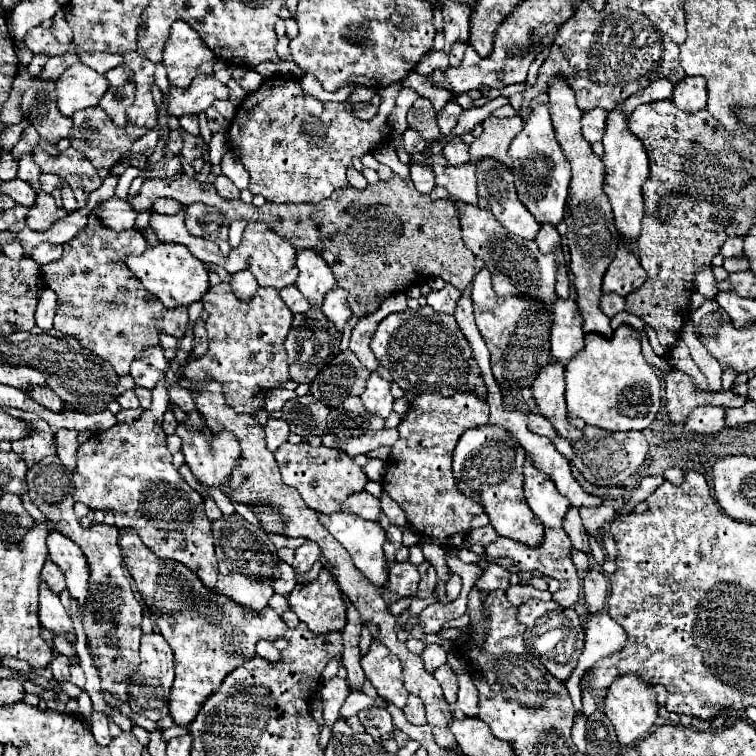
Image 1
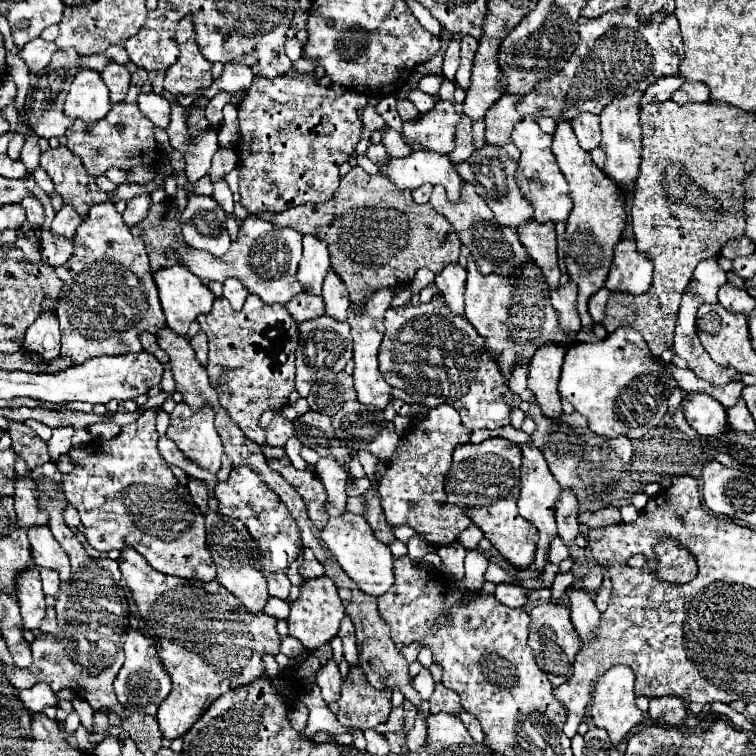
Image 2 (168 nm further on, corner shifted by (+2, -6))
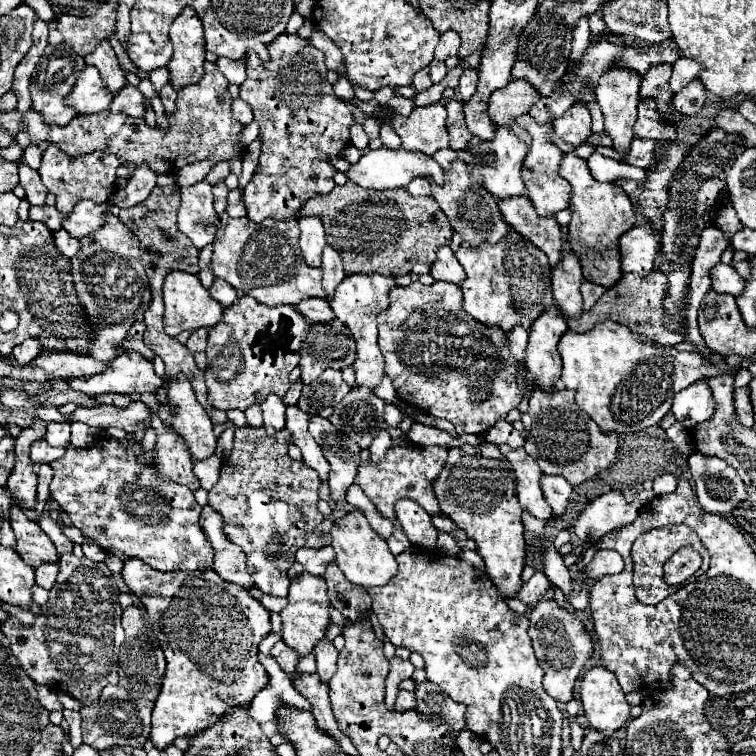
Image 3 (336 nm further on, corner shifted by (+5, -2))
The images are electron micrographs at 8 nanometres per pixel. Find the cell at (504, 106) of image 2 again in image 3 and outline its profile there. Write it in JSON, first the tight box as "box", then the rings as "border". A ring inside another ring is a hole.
{"box":[487,79,539,145],"border":[[[523,79],[509,81],[505,87],[497,89],[491,95],[487,115],[495,127],[511,129],[521,141],[525,141],[529,145],[531,135],[525,129],[521,129],[515,123],[515,119],[519,115],[527,113],[531,109],[531,105],[535,105],[535,101],[539,101],[539,93],[527,81],[523,81]]]}

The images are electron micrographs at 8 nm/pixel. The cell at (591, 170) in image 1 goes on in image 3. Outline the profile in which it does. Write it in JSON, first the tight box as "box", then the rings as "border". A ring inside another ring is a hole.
{"box":[559,151,635,287],"border":[[[569,151],[563,155],[559,163],[559,175],[569,181],[573,193],[571,193],[571,223],[569,223],[569,235],[567,241],[571,245],[571,251],[579,257],[583,277],[591,283],[611,287],[621,277],[621,261],[619,261],[619,237],[627,233],[635,223],[633,205],[627,197],[627,193],[617,187],[615,183],[599,183],[593,179],[587,167],[587,159],[581,159],[575,155],[575,151]]]}

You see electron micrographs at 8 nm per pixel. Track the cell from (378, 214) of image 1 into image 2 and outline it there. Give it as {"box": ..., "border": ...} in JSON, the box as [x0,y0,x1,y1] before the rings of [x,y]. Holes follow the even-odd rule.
{"box":[260,167,460,307],"border":[[[352,167],[350,173],[340,179],[340,189],[328,203],[304,203],[280,215],[262,213],[260,217],[276,227],[292,227],[302,235],[312,233],[326,241],[332,267],[348,287],[350,305],[354,307],[358,307],[364,297],[372,295],[380,287],[408,285],[418,267],[428,267],[430,271],[440,273],[446,265],[458,261],[460,255],[460,241],[454,227],[440,213],[436,213],[430,203],[416,203],[408,191],[400,191],[396,185],[390,185],[390,181],[382,175],[368,175],[362,167]]]}

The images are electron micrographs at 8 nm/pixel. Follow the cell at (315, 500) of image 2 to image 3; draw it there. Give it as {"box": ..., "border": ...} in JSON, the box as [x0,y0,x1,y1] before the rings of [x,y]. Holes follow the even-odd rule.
{"box":[209,429,331,597],"border":[[[237,429],[233,451],[223,461],[219,481],[209,491],[209,505],[223,517],[227,537],[247,555],[247,571],[253,577],[255,585],[263,593],[275,597],[285,597],[289,593],[291,581],[287,577],[287,569],[293,565],[291,555],[295,555],[299,547],[325,547],[331,543],[331,521],[323,517],[317,509],[317,491],[321,485],[319,475],[313,469],[307,469],[307,465],[289,457],[289,443],[291,435],[287,429],[275,433],[273,437],[267,437],[263,429]]]}

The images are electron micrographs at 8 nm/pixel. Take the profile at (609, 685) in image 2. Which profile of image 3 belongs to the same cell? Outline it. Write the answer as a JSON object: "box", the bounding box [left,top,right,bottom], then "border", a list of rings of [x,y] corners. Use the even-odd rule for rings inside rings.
{"box":[579,667,629,735],"border":[[[591,667],[579,687],[581,703],[589,725],[603,735],[615,733],[629,719],[629,703],[613,671],[605,667]]]}

